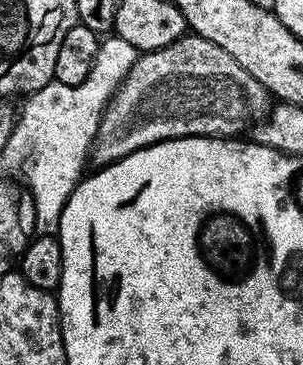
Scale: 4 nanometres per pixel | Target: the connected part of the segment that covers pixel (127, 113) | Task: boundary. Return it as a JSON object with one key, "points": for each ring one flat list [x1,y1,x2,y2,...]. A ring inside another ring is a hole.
{"points":[[193,34,182,36,176,42,160,50,152,50,139,55,138,61,128,70,122,85,114,91,109,104,102,112,102,121,96,130,94,144,90,148,89,159,95,165,115,164,120,158,141,148,159,144,162,140,178,140,182,136,220,136,234,138,251,127,255,122,266,119,272,107,270,92,239,66,216,42]]}

